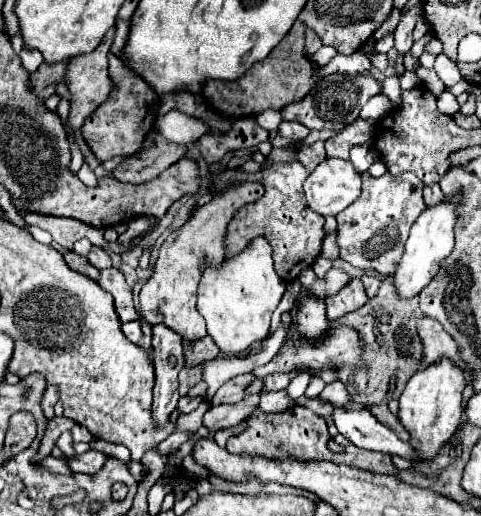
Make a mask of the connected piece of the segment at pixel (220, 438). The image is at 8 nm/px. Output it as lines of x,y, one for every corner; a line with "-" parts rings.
241,422
237,426
220,429
220,431
216,431
216,433
214,433
214,437
212,437
212,439
214,439
214,441
220,445
220,447
224,447
224,445
226,445
226,441
228,441
232,435
237,435
238,433
244,431
246,427
246,423

